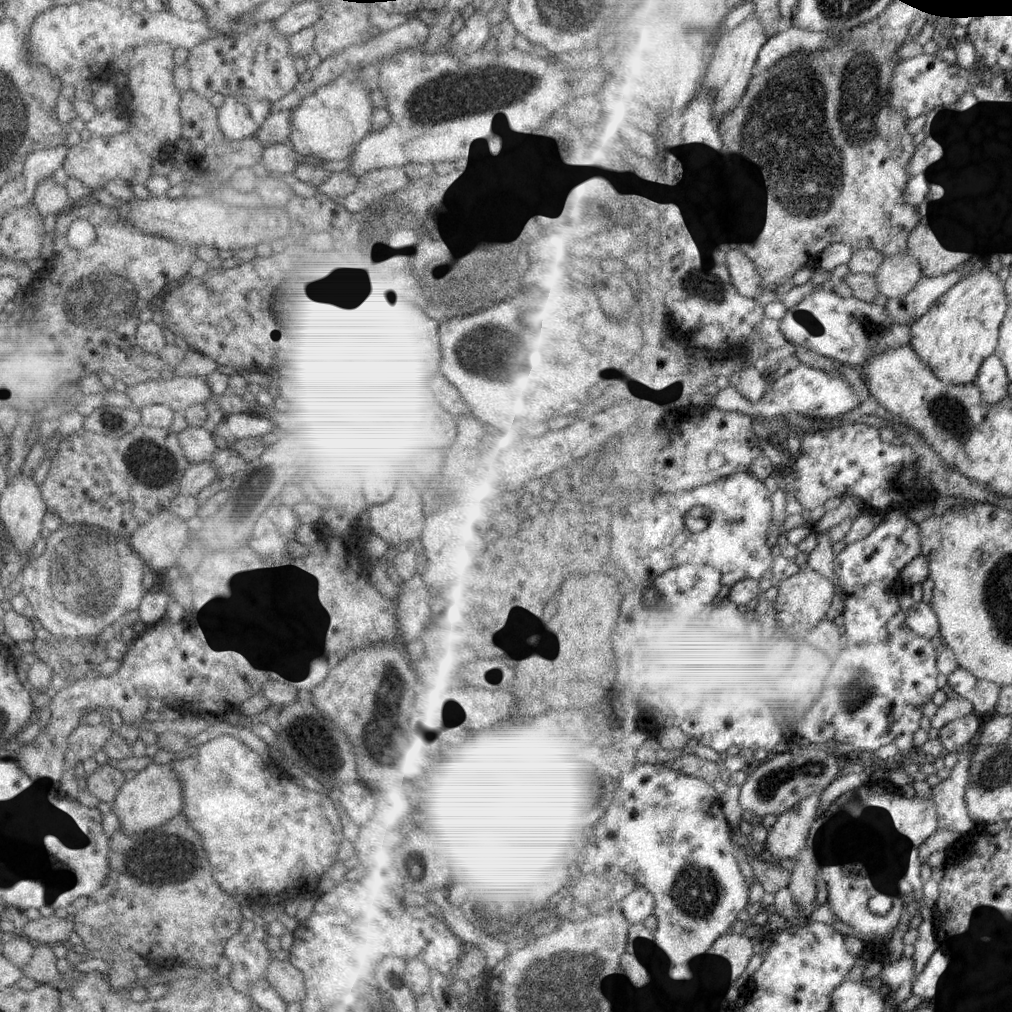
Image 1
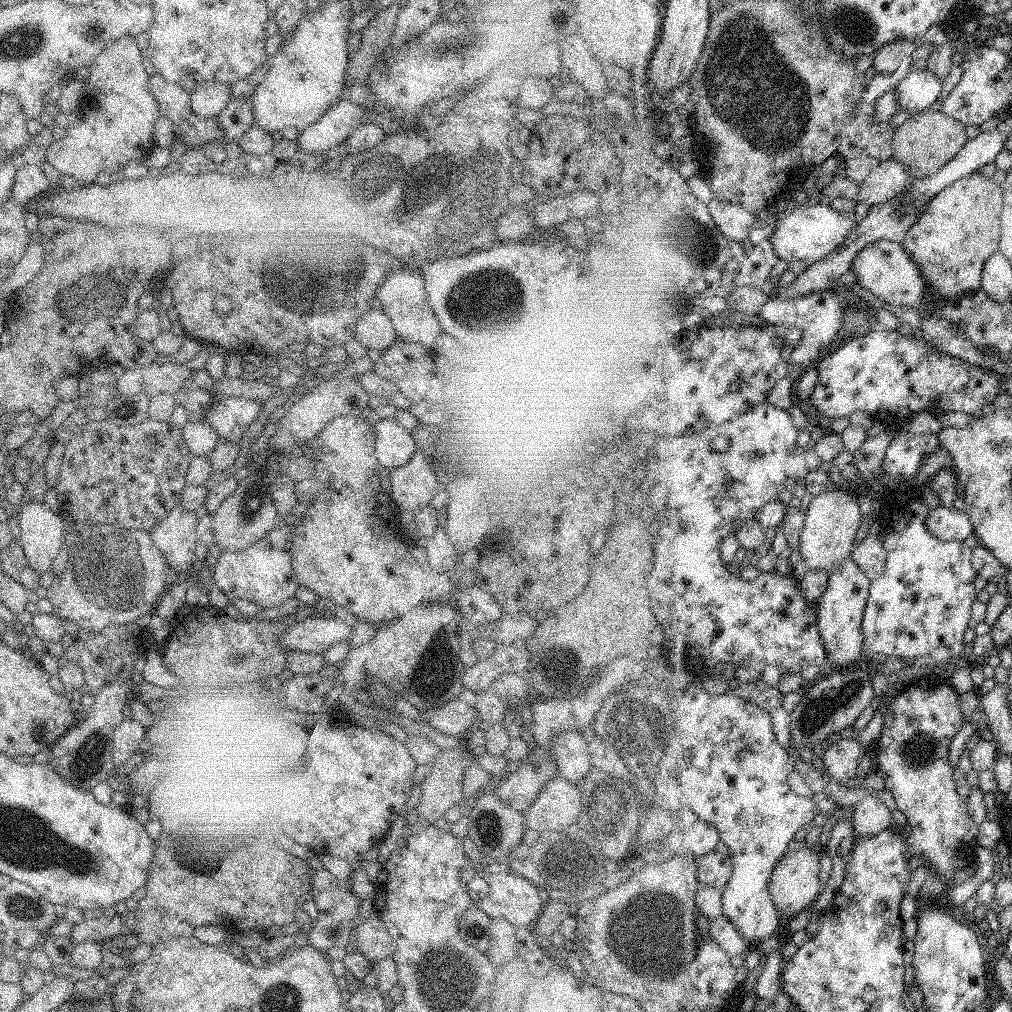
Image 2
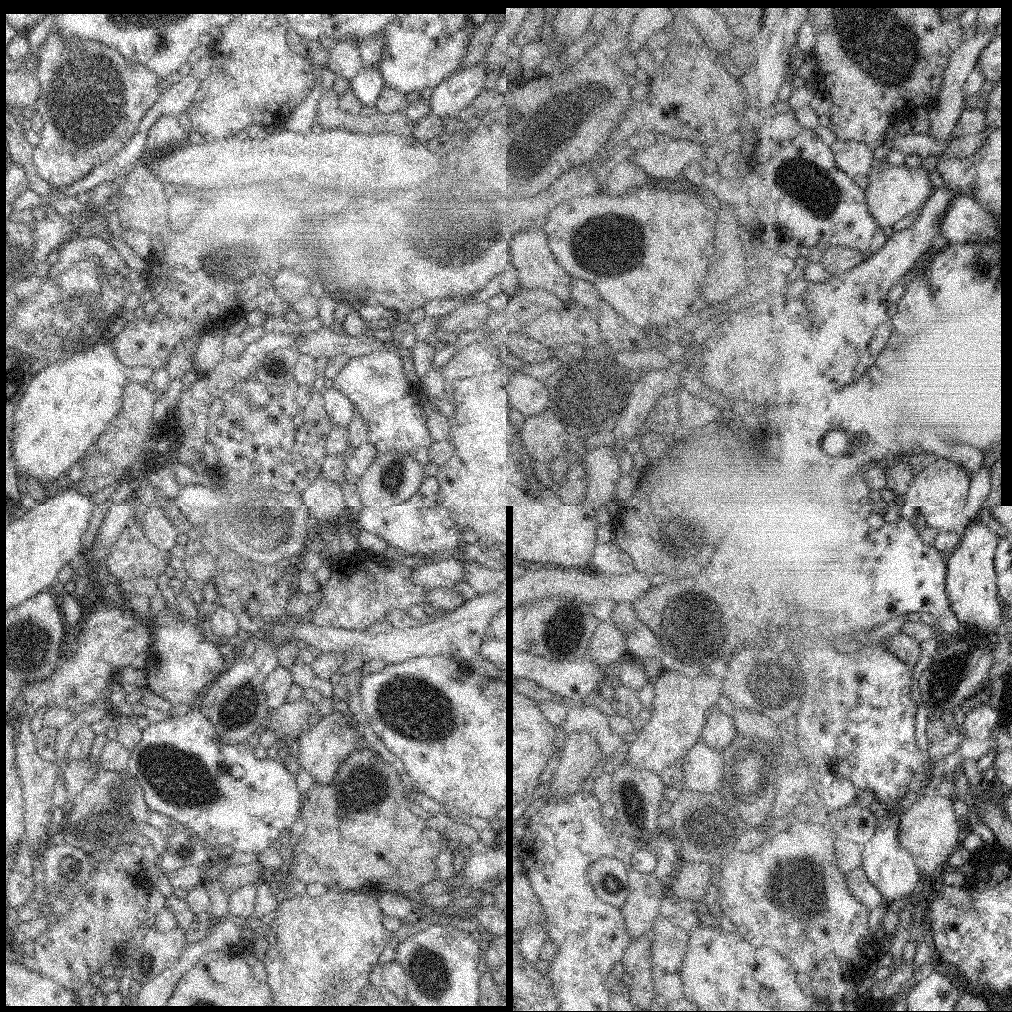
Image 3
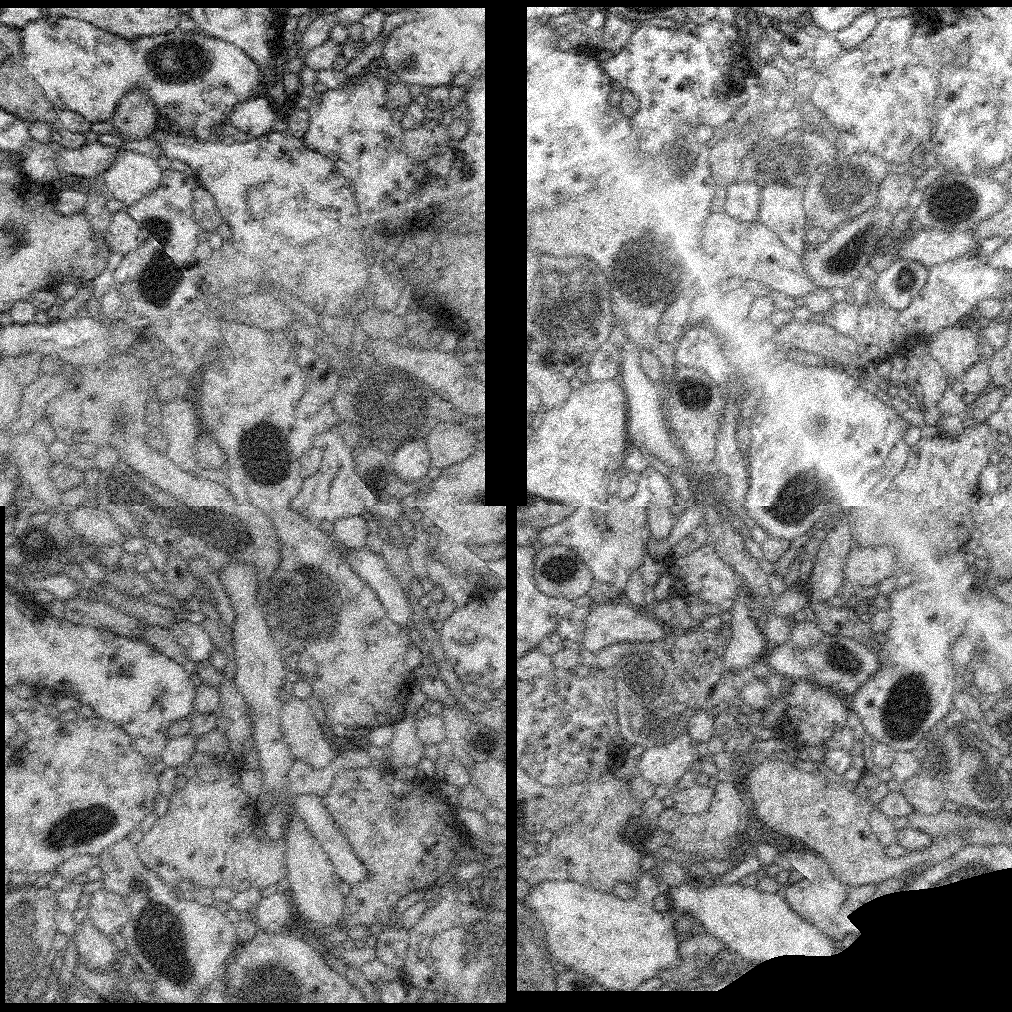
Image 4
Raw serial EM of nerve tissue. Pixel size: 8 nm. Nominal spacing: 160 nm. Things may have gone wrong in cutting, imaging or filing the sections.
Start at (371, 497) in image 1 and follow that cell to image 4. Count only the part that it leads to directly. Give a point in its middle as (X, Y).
(411, 462)

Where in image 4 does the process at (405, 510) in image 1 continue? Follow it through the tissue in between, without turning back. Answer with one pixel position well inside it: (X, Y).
(448, 444)

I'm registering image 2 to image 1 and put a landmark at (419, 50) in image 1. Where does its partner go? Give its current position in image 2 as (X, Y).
(380, 7)

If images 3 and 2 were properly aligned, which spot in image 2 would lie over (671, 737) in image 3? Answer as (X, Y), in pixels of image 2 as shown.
(533, 783)

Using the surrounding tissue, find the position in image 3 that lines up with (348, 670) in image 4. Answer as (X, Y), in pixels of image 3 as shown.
(384, 251)

